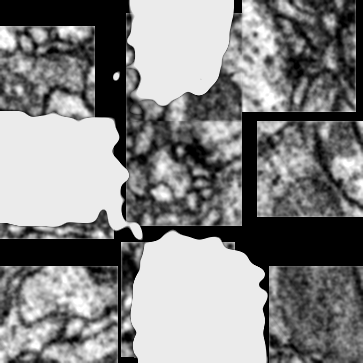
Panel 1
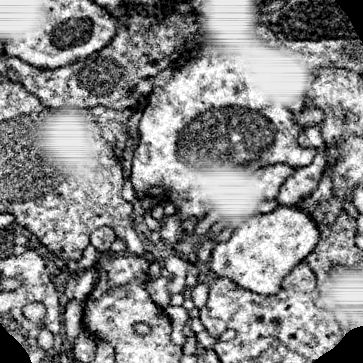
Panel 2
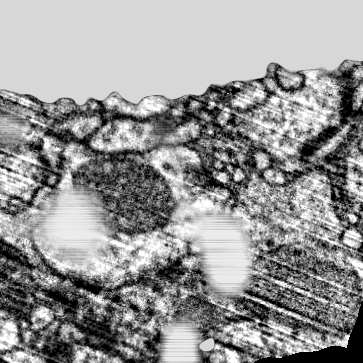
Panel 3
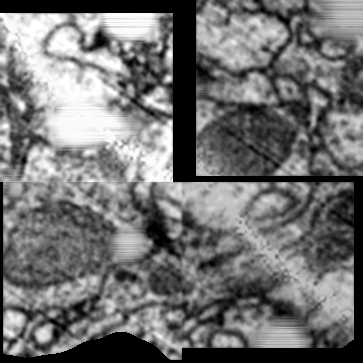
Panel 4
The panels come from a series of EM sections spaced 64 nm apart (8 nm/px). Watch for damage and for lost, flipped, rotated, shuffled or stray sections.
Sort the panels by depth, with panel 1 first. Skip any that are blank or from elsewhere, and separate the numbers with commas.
1, 2, 3, 4

